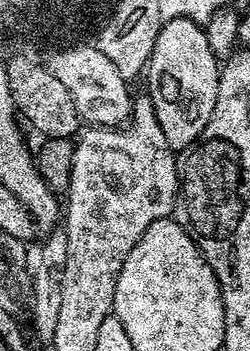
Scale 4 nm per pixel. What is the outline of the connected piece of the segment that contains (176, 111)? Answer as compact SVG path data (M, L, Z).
M170 19L163 23L148 63L147 94L153 102L163 134L175 152L181 153L192 148L203 133L207 121L211 121L218 74L219 59L207 41L202 24L193 19Z

